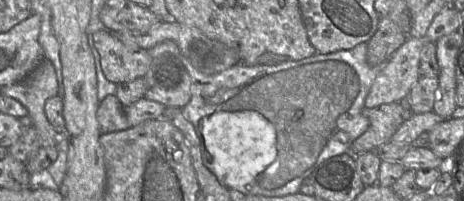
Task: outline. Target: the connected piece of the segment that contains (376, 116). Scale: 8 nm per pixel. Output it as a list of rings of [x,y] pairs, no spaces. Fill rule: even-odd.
[[[400,102],[363,108],[362,115],[369,120],[368,129],[351,145],[351,153],[359,155],[390,142],[393,134],[406,120],[406,108]]]

